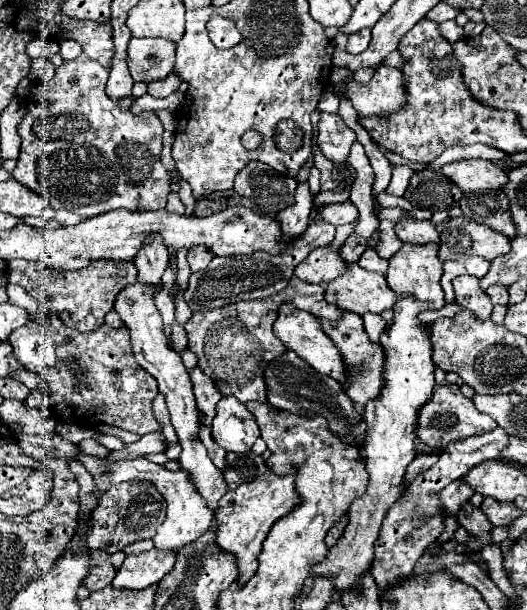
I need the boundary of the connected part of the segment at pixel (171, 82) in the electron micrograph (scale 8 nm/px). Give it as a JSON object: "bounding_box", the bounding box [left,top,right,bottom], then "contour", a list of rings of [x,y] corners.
{"bounding_box":[147,74,179,98],"contour":[[[169,74],[167,78],[163,78],[163,80],[157,80],[157,82],[151,82],[151,84],[147,84],[147,92],[153,96],[153,98],[165,98],[165,96],[169,96],[171,92],[175,92],[177,88],[179,88],[179,78],[175,78],[175,74]]]}

